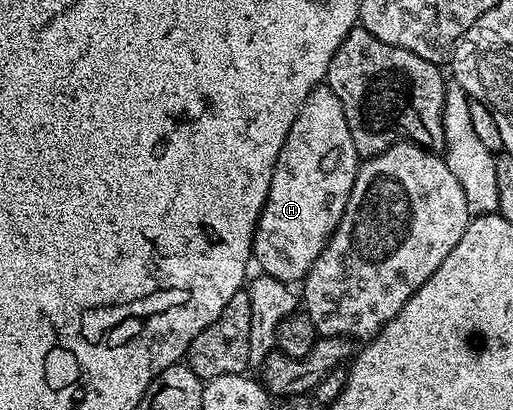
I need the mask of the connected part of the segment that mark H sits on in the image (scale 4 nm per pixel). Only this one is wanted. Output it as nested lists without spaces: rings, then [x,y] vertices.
[[[321,82],[318,87],[312,89],[312,93],[300,107],[298,118],[294,118],[294,126],[290,126],[290,134],[286,134],[286,142],[278,154],[278,162],[270,178],[270,194],[256,224],[252,254],[255,263],[260,263],[259,271],[263,275],[285,282],[303,281],[310,266],[314,266],[318,254],[322,254],[322,250],[328,245],[328,239],[334,234],[346,210],[357,167],[354,138],[350,134],[350,126],[346,126],[342,102],[338,102],[338,94],[334,94],[334,90],[330,90],[327,83]]]

